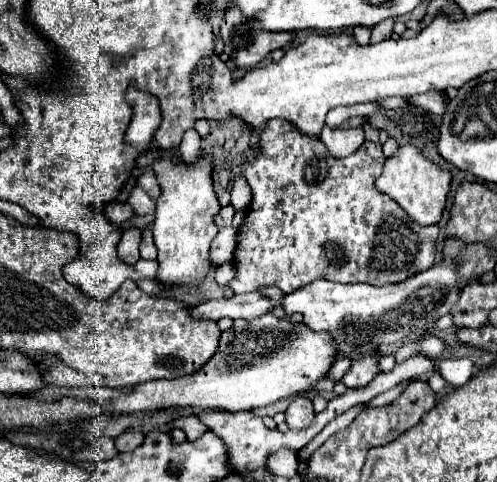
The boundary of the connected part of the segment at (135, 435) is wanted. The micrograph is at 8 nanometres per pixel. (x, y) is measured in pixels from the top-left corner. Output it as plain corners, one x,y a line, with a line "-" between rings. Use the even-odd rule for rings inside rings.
122,432
120,436
114,438
114,442
118,444
118,452
130,452
136,446
140,446
144,440
142,432

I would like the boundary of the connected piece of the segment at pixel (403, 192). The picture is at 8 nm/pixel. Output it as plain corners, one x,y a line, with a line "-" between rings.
406,144
400,146
390,158
386,158
384,162
384,170
378,176
378,180
374,182
378,192
394,198
394,202
410,216
414,218
418,224
422,226
430,226
430,224
438,224
444,204
446,204
446,196
450,190
450,172
440,168
438,164
434,166
430,160
426,160
426,156
422,156
422,152
418,152
418,148

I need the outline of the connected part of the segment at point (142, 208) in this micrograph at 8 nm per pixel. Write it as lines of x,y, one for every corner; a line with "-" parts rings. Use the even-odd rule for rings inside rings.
134,188
126,200
136,214
150,214
154,212
154,200
142,190
142,188

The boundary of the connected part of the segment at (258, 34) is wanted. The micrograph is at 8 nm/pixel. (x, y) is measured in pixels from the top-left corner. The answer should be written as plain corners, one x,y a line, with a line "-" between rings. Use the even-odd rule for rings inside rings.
230,8
222,20
220,36
224,40
224,52
236,62
238,68
250,70
276,48
284,48
290,40
290,32
266,32
256,20
246,20
238,8

